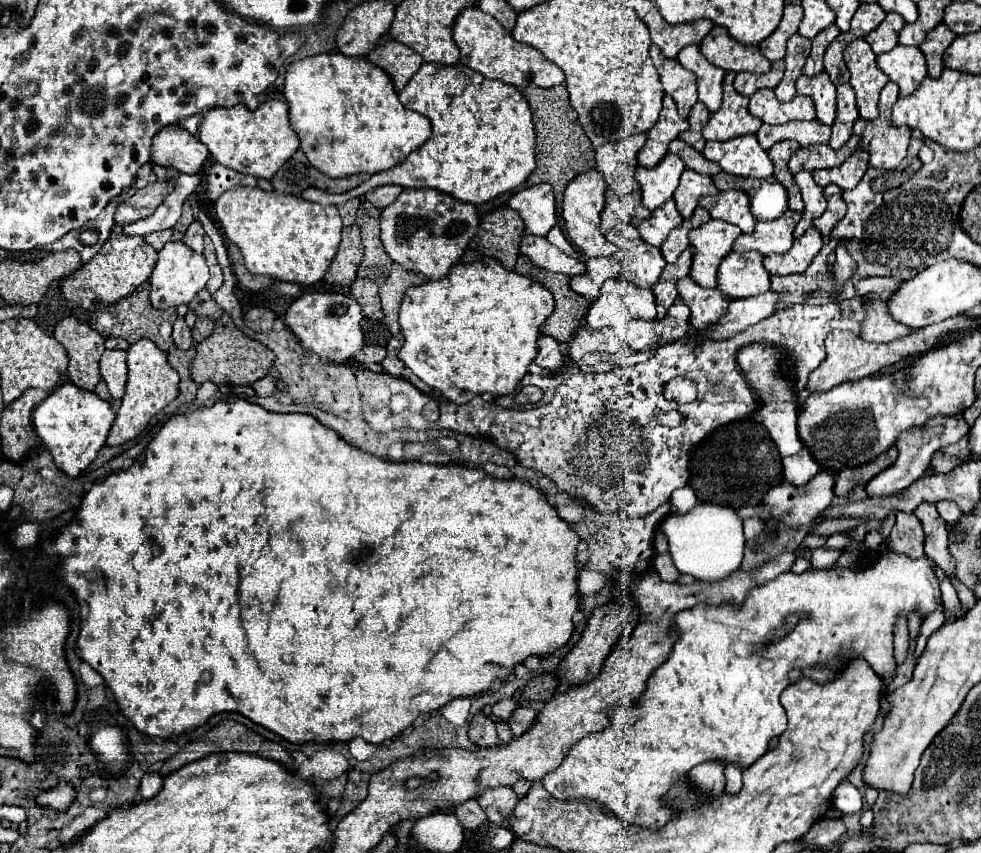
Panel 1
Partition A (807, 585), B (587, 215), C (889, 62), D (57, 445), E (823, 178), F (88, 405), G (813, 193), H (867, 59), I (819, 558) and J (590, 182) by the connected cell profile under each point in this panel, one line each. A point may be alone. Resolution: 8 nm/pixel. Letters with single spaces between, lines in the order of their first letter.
A
B J
C
D F
E
G
H
I

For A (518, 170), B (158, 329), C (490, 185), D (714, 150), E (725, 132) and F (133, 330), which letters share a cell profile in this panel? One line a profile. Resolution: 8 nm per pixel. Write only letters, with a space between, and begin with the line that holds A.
A C
B F
D
E

